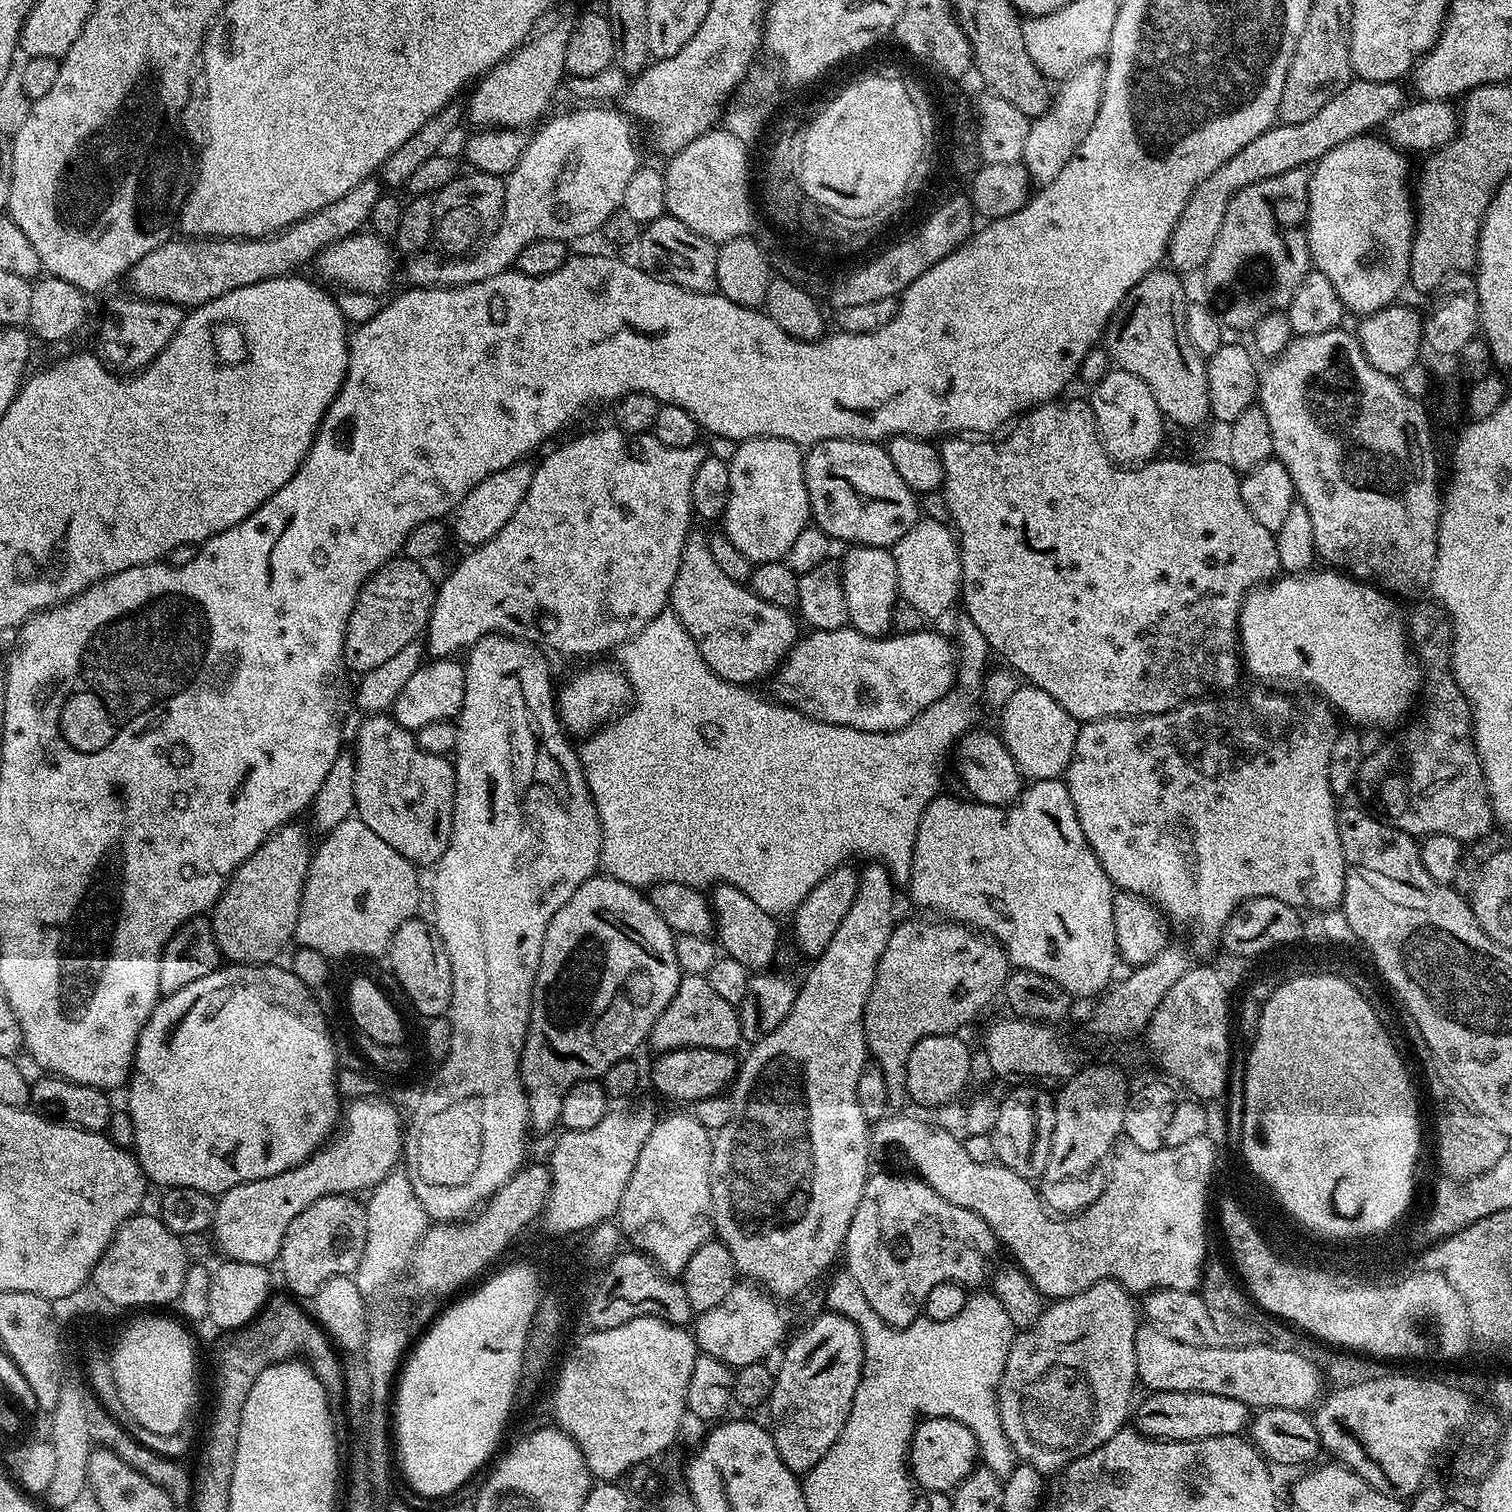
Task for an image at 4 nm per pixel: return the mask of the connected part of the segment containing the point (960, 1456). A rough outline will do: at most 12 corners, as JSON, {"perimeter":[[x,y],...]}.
{"perimeter":[[952,1414],[921,1419],[906,1453],[923,1491],[951,1493],[978,1464]]}

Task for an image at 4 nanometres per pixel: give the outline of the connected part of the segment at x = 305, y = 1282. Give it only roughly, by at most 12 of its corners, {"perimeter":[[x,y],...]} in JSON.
{"perimeter":[[355,1195],[310,1202],[278,1265],[293,1297],[351,1277],[366,1246]]}

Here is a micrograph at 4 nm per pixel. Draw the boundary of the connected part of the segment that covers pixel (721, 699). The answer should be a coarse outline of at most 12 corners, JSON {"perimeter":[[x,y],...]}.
{"perimeter":[[671,610],[578,748],[600,868],[795,913],[912,849],[986,634],[899,732],[718,678]]}

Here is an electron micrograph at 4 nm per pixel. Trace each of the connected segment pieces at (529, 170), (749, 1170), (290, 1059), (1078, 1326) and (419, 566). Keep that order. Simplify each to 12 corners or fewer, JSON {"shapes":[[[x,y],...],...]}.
{"shapes":[[[612,106],[545,119],[506,177],[495,232],[413,255],[409,285],[509,271],[538,238],[601,231],[642,167]],[[859,869],[715,1133],[715,1239],[773,1298],[870,1175],[864,1007],[894,927]],[[279,963],[156,1003],[126,1111],[161,1189],[310,1160],[336,1048]],[[1116,1280],[1015,1333],[996,1391],[1055,1474],[1125,1427],[1138,1308]],[[393,558],[356,595],[344,666],[363,674],[417,643],[436,597]]]}

